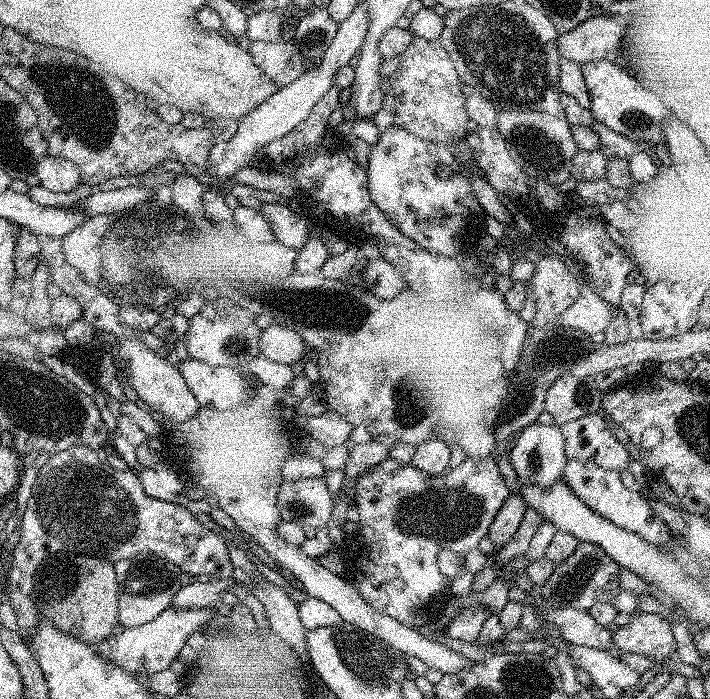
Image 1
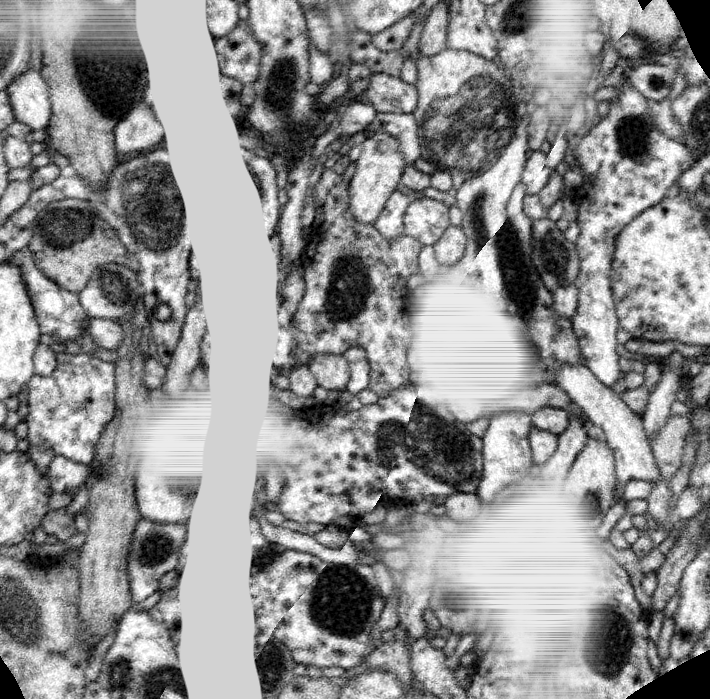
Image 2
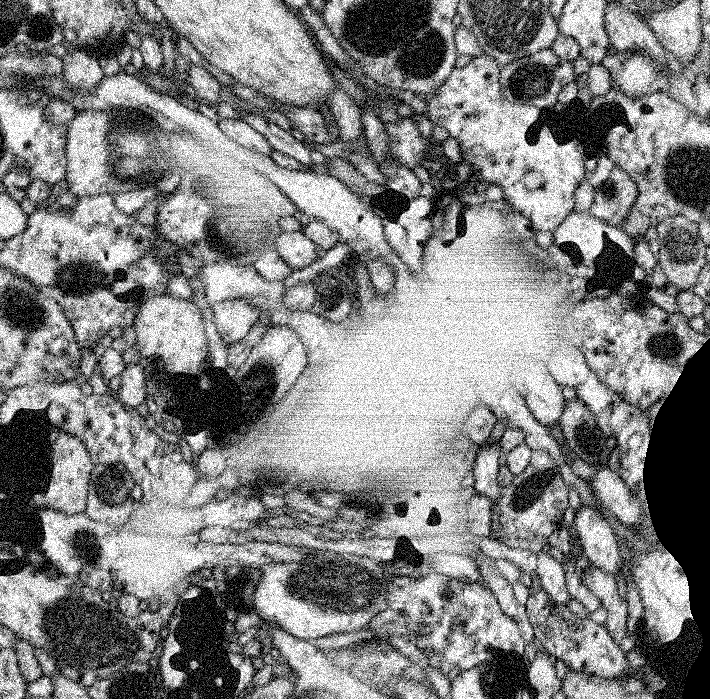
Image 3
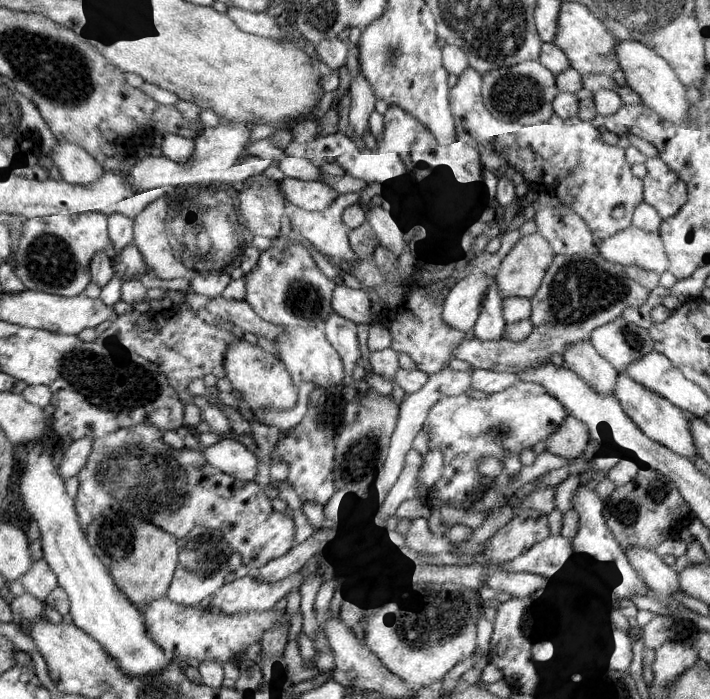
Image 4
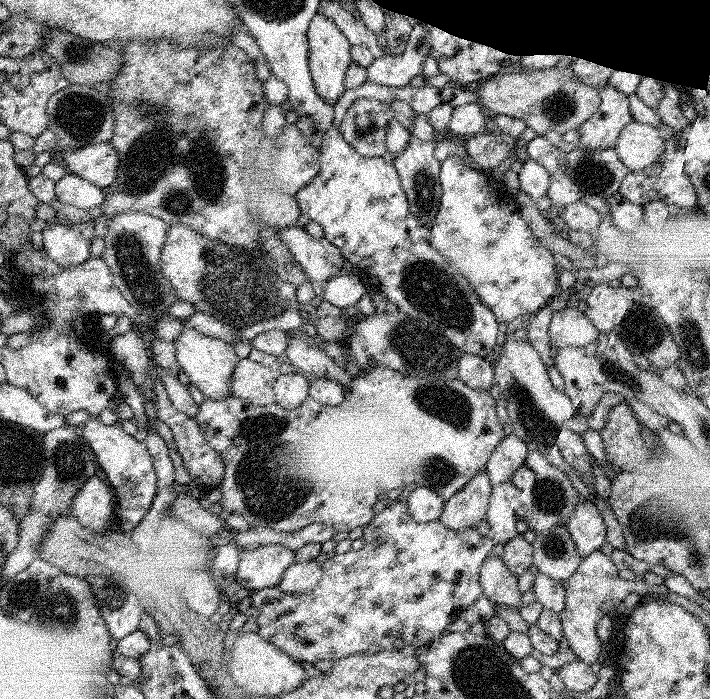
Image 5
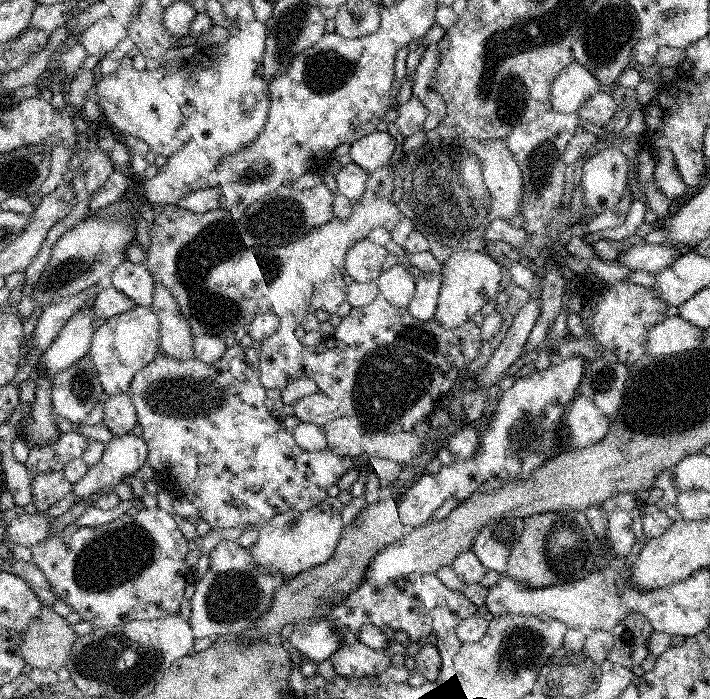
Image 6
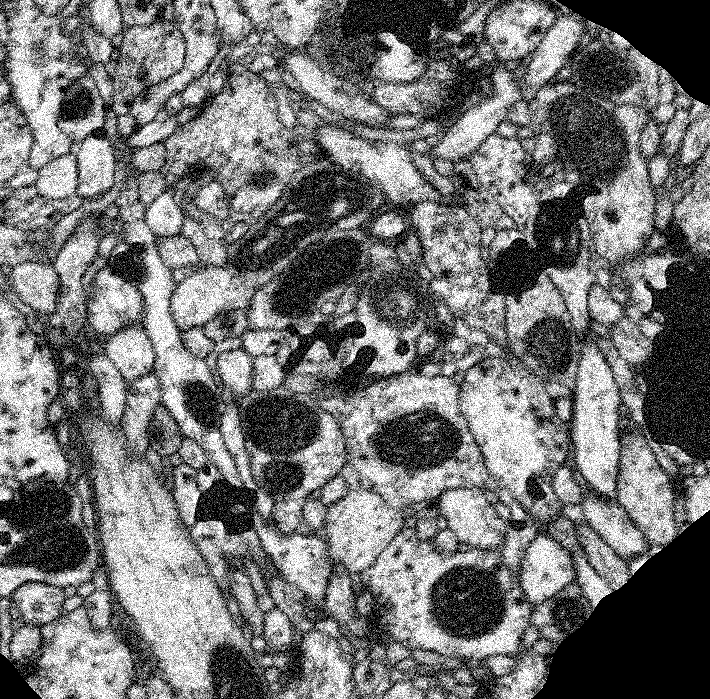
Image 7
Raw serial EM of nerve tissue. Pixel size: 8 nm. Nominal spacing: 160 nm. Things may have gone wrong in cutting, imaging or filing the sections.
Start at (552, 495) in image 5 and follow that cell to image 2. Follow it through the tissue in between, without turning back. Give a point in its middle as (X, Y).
(507, 457)

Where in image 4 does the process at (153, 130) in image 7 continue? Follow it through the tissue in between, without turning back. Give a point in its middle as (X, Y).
(594, 548)

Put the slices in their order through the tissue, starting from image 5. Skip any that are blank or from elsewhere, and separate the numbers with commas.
5, 6, 2, 1, 4, 3, 7

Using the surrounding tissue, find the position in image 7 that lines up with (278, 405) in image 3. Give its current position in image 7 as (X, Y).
(284, 254)

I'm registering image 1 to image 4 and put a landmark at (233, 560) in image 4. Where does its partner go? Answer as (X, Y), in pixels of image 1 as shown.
(183, 575)

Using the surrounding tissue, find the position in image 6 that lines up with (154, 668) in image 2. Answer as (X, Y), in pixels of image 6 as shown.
(127, 656)

